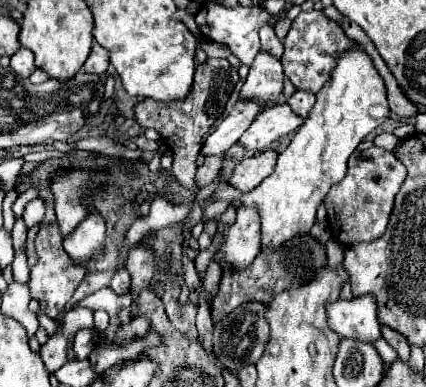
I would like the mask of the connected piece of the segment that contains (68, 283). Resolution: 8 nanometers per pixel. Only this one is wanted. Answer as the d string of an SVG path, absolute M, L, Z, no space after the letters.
M44 223L40 227L40 231L34 239L34 247L36 247L38 263L34 267L30 267L28 289L30 289L32 299L36 299L40 303L42 313L46 313L50 319L58 319L60 313L66 309L70 297L74 295L76 287L86 277L86 263L76 263L70 259L70 255L62 247L62 235L60 235L56 223Z

